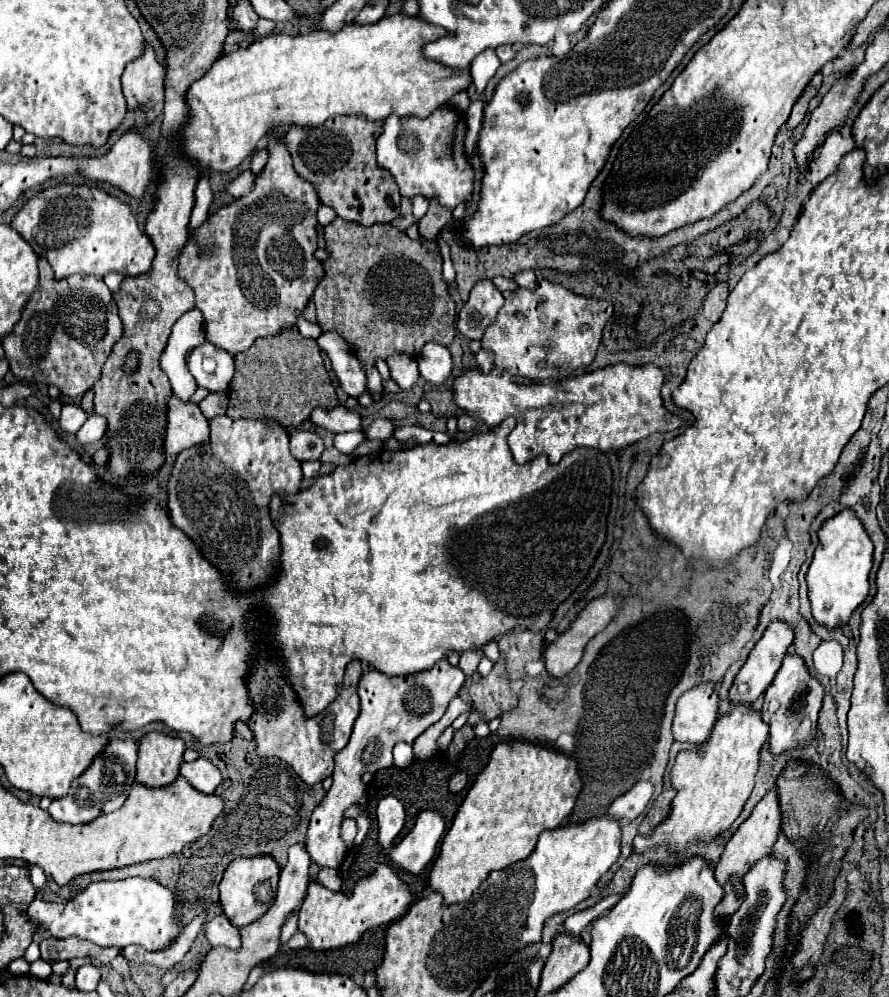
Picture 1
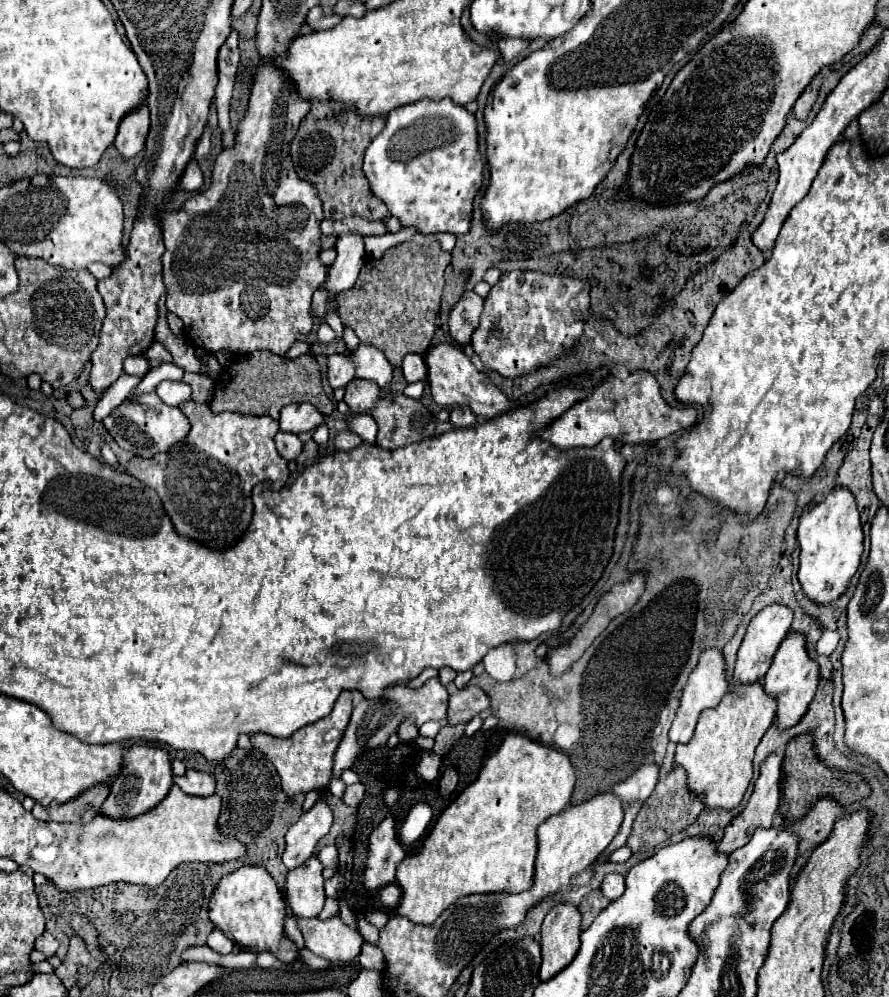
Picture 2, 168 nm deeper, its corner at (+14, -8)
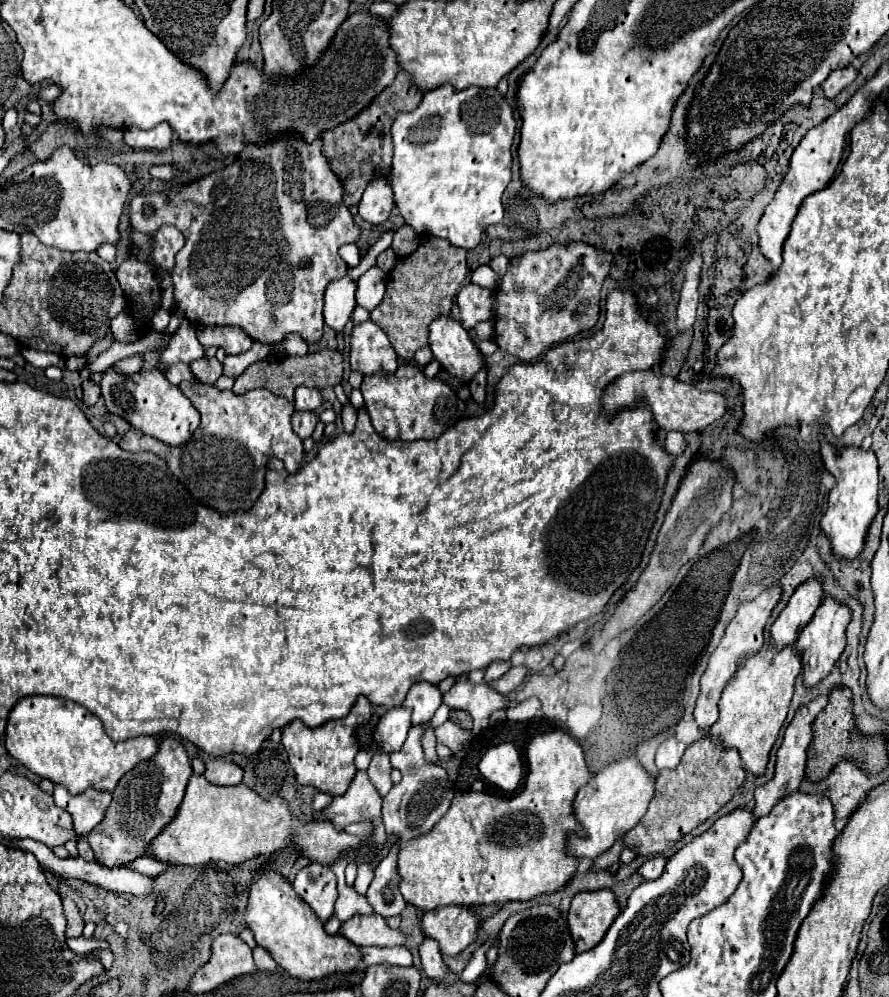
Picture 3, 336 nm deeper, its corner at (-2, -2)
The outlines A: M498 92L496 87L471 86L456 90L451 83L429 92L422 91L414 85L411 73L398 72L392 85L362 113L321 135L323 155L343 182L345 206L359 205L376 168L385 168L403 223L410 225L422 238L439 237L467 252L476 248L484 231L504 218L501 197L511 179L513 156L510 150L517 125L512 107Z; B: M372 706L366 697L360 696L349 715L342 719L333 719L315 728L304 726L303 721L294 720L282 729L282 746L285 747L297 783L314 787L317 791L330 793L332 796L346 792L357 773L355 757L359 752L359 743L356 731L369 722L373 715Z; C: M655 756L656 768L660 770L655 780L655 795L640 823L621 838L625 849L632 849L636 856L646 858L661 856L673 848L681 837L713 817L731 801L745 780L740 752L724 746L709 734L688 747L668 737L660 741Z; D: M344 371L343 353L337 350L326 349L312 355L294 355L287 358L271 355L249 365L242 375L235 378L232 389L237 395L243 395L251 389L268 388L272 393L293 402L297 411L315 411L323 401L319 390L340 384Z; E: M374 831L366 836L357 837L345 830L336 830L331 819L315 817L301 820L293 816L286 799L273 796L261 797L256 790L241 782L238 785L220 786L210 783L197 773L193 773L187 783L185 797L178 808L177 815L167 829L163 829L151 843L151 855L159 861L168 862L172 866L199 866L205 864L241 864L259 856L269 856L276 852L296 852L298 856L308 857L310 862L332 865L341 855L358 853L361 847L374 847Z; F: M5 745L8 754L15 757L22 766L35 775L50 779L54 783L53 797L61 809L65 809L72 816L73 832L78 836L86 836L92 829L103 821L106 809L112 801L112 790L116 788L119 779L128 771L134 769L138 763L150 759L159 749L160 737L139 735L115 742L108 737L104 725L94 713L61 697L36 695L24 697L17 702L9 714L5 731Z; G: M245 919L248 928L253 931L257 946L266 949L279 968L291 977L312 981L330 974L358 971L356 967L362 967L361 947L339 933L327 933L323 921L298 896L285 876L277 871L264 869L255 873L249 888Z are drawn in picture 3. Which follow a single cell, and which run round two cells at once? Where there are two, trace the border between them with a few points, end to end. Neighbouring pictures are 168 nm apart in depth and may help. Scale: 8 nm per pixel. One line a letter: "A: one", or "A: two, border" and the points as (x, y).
A: two, border (425, 91), (421, 101), (414, 108), (400, 111), (391, 124), (392, 157), (388, 171)
B: one
C: two, border (687, 748), (683, 751), (675, 767), (660, 770)
D: two, border (319, 389), (301, 384), (293, 392), (293, 402)
E: one
F: two, border (55, 784), (63, 785), (71, 793), (81, 792), (88, 787), (110, 792)
G: one

